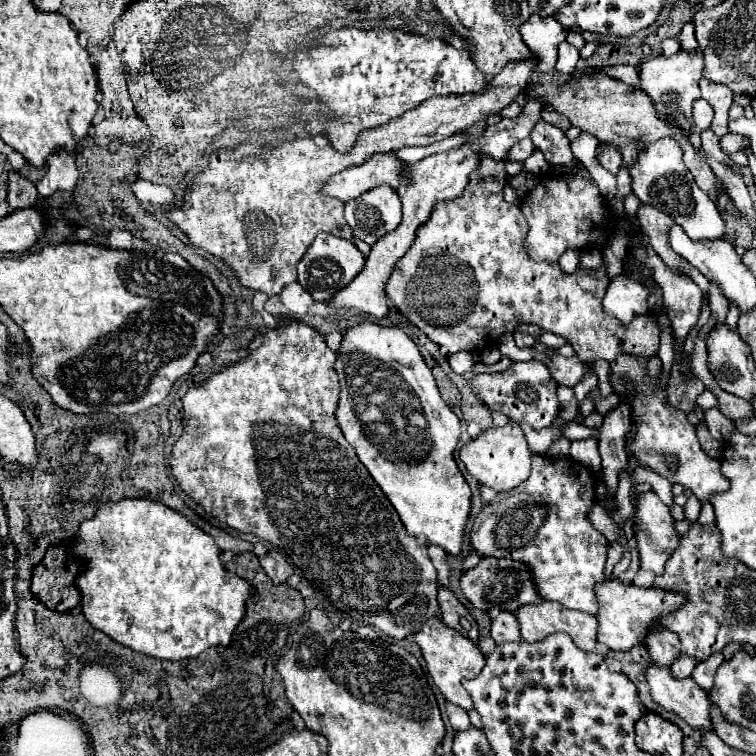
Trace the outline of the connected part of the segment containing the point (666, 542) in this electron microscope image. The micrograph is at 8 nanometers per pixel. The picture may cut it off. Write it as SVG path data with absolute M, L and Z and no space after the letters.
M642 492L638 494L634 502L634 518L632 518L632 528L638 544L638 554L640 554L640 566L644 570L650 570L654 574L664 572L664 562L670 558L672 550L680 544L680 536L676 536L674 530L674 518L670 516L668 506L656 496L656 492Z

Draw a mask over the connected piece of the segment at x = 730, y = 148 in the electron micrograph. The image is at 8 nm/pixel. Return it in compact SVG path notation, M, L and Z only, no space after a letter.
M728 134L720 140L720 148L724 148L724 152L730 152L730 154L740 150L742 146L750 146L750 142L744 136L738 136L738 134Z

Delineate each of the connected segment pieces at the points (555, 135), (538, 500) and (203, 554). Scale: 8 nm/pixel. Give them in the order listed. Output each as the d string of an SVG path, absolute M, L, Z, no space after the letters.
M540 120L536 124L536 128L532 128L532 132L530 132L530 140L534 142L534 146L538 150L544 152L548 164L552 164L552 166L566 166L572 174L590 178L588 170L578 166L578 160L572 156L570 142L568 142L568 138L564 136L564 132L560 128Z
M532 456L532 470L528 480L512 492L498 494L496 500L480 510L470 530L470 548L480 556L508 558L528 564L532 580L536 580L536 592L540 592L542 600L556 600L566 608L596 614L598 602L594 596L594 586L598 582L604 582L609 542L603 534L592 528L586 518L586 512L594 504L594 500L594 476L590 470L570 458L552 460L544 456Z
M140 498L102 504L96 516L84 520L78 534L70 540L70 556L66 546L68 542L50 548L44 560L34 568L30 584L32 596L56 612L74 610L82 596L82 614L96 630L126 648L160 660L196 658L210 646L228 646L246 612L246 600L252 596L252 586L222 566L218 558L220 550L212 536L188 524L182 514L160 502Z

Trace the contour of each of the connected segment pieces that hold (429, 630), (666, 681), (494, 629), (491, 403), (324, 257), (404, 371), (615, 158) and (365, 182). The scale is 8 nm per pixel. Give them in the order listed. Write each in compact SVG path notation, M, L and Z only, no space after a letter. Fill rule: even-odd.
M436 616L424 622L424 628L414 634L414 642L420 646L424 662L426 662L426 668L428 668L434 684L444 694L444 698L448 702L464 708L464 710L472 708L470 696L462 690L462 678L472 678L472 676L476 676L484 668L484 656L478 650L478 646L474 642L470 642L468 638L460 636L460 632L454 632L452 628L448 628Z
M650 664L644 668L644 676L652 688L652 698L664 710L678 714L694 730L712 728L710 724L710 700L708 694L692 680L676 680L670 666Z
M498 612L492 618L490 634L496 640L496 644L518 642L520 640L520 628L518 628L518 622L516 622L516 616L512 612Z
M538 360L514 362L504 372L474 376L472 386L488 410L504 412L512 422L526 422L534 430L550 426L558 414L558 406L560 406L556 398L558 384L556 380L552 380L550 370Z
M318 234L298 264L298 282L314 296L314 300L330 302L332 294L342 290L362 270L362 266L364 266L364 256L354 246L354 242L342 240L332 234Z
M364 320L344 332L334 372L340 380L336 420L342 434L400 514L406 532L458 556L472 496L452 456L460 438L460 420L442 400L434 376L416 344L402 328ZM404 382L406 428L410 426L406 448L402 448L402 420L398 418L398 408L388 402L390 394L402 392Z
M600 146L600 158L598 158L598 162L600 162L608 172L612 172L612 174L616 176L618 170L620 170L620 164L622 164L622 156L620 156L620 152L614 150L612 146Z
M394 152L374 154L366 158L360 166L346 168L344 172L332 176L332 180L324 184L324 196L350 202L380 184L390 184L392 188L398 188L398 184L402 182L402 168L404 162L400 162Z

